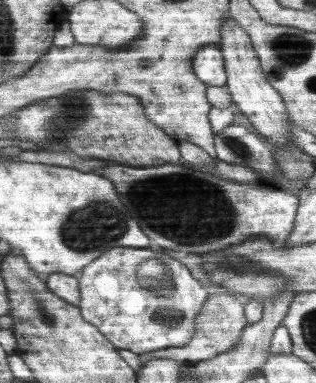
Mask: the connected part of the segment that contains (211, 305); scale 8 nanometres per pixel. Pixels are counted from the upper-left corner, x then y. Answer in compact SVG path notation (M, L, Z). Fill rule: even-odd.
M214 293L209 295L201 311L197 313L196 330L193 338L181 346L177 352L163 352L163 358L173 358L179 363L188 362L197 363L203 360L213 359L215 356L224 354L237 347L237 342L241 340L244 329L248 326L247 317L245 317L244 308L247 306L245 300L238 295L229 295L227 293Z

